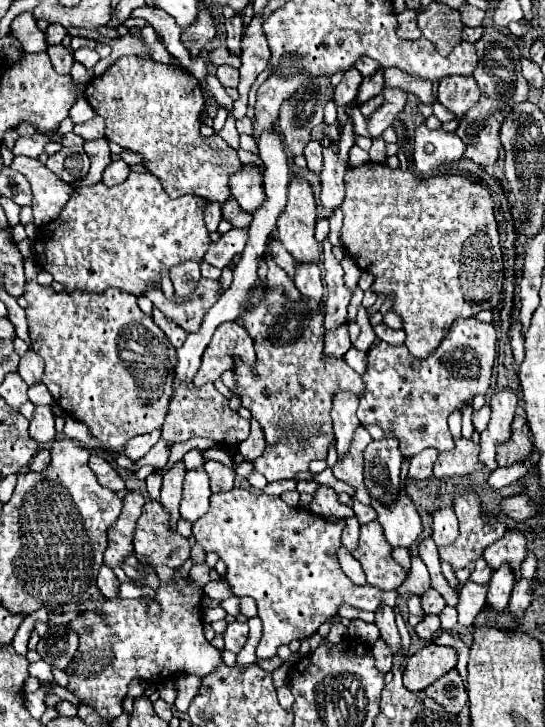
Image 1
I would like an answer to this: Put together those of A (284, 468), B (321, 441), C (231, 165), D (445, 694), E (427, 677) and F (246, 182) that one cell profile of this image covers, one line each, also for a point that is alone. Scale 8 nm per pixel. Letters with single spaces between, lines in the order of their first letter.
A B
C
D
E
F

